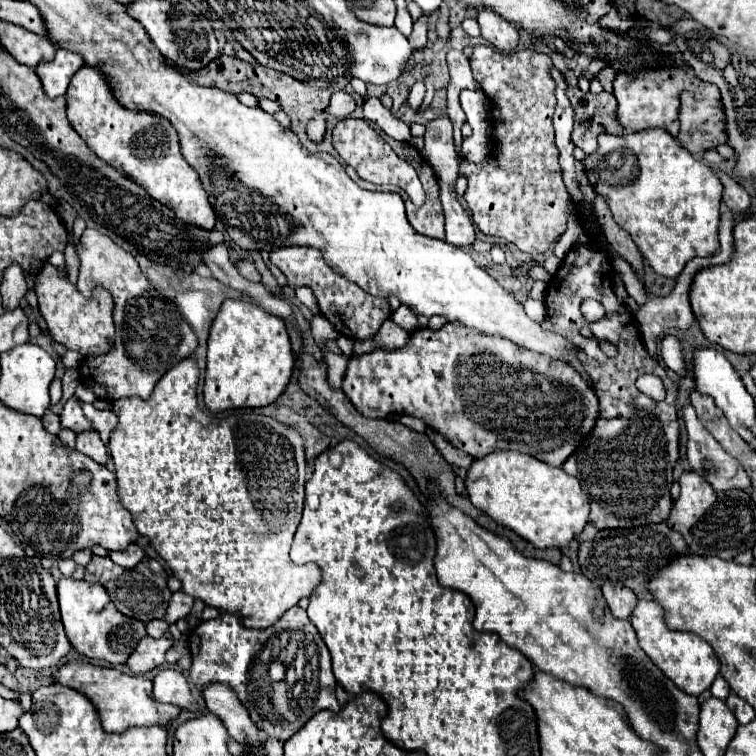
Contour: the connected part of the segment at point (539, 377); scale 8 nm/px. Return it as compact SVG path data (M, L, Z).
M446 323L442 329L432 331L428 327L418 327L416 331L410 333L408 343L400 349L388 351L388 349L374 349L362 357L350 357L348 369L346 369L346 377L344 377L344 385L342 385L346 397L354 403L354 407L364 415L364 417L376 417L376 419L384 419L388 415L412 415L412 417L420 417L426 421L428 427L432 427L434 431L442 433L454 447L458 447L460 451L472 455L474 459L484 457L488 453L494 451L522 451L526 455L532 455L548 465L554 467L562 467L562 463L572 455L572 451L580 445L580 441L592 431L594 421L598 417L598 399L594 397L594 391L590 389L590 385L580 377L580 373L570 367L568 363L562 363L558 359L550 359L550 357L540 357L540 353L528 351L528 349L518 349L518 345L506 341L506 337L486 337L480 333L472 333L472 329L462 329L462 325L456 323Z

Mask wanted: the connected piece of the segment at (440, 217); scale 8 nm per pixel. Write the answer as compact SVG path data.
M408 143L408 163L414 165L414 169L418 171L418 175L424 179L424 189L426 189L426 203L422 207L416 207L410 203L408 195L398 189L398 187L392 187L392 185L382 185L382 187L376 187L372 183L366 183L362 181L360 177L356 179L356 183L364 189L382 189L382 191L394 191L398 193L404 203L406 203L406 215L408 215L408 221L410 225L426 235L426 237L434 237L434 239L444 239L444 213L442 213L442 203L438 201L438 181L436 181L436 175L434 175L434 169L420 157L418 149L412 147Z

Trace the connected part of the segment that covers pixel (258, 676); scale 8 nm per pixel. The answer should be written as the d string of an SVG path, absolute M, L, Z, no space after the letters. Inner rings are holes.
M300 607L288 609L280 621L262 631L246 629L242 627L236 615L220 613L216 619L202 621L196 629L192 629L188 633L188 643L192 653L190 677L196 687L204 689L210 683L230 685L242 705L248 709L250 719L256 723L256 727L282 743L288 741L318 711L340 711L340 705L336 701L336 679L332 673L328 647L322 641L314 623L308 619L306 611ZM296 633L304 635L302 645L298 647L300 651L296 651L296 655L300 653L304 657L304 677L294 687L294 701L272 701L274 683L268 679L268 665L276 661L278 653L284 649L284 645L290 643L292 637L296 637ZM300 687L302 691L296 691Z

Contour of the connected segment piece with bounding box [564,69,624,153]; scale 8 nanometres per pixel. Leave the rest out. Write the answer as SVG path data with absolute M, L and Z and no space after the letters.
M572 69L564 73L566 79L566 95L574 107L574 131L572 141L576 147L580 147L586 153L592 153L598 149L598 135L600 133L624 133L624 129L618 125L616 117L616 97L612 93L602 91L600 95L584 93L578 87L578 77Z

